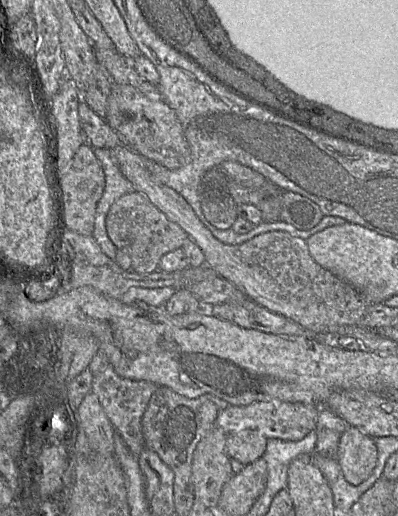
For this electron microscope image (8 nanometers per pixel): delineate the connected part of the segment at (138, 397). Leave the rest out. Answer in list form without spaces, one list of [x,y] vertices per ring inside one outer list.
[[[110,363],[103,371],[96,374],[92,380],[91,391],[97,395],[114,430],[122,437],[131,453],[137,458],[139,458],[144,449],[144,439],[141,430],[142,416],[151,396],[158,387],[160,386],[150,381],[131,380],[120,377],[116,374]]]

